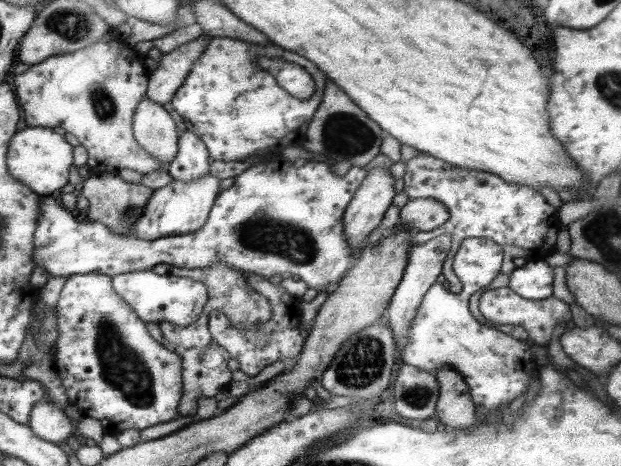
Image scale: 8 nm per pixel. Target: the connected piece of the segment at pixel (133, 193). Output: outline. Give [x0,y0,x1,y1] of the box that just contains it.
[80,172,154,235]

